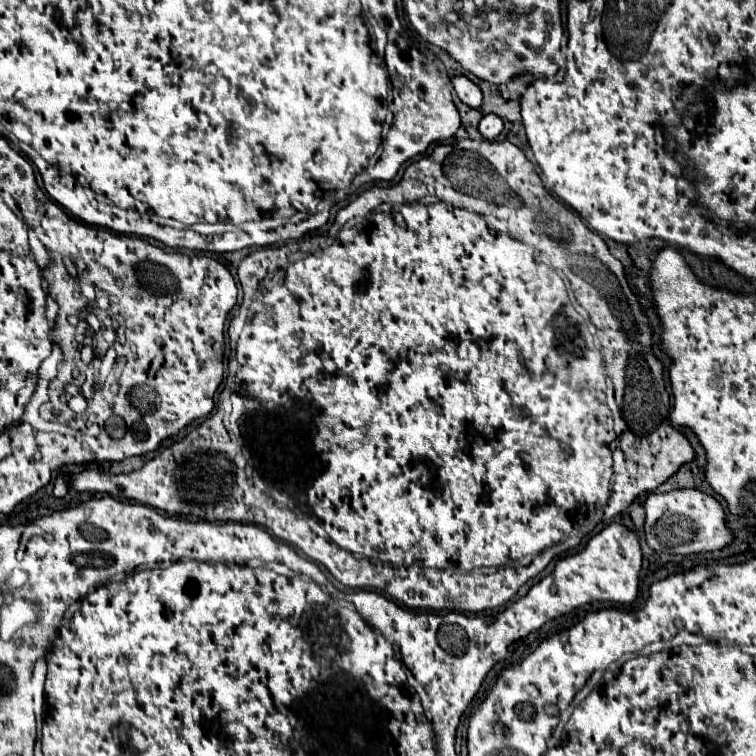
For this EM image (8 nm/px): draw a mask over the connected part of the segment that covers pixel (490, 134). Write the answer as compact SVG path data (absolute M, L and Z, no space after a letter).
M485 114L479 122L479 132L483 138L493 140L499 136L499 132L503 130L503 120L497 114Z

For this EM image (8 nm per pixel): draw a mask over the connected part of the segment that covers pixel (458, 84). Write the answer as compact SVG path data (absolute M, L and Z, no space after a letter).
M453 76L451 82L453 82L453 88L463 104L467 104L471 108L481 108L483 94L475 82L471 82L467 76Z

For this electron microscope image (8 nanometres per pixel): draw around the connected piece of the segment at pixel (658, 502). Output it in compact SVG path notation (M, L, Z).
M677 488L663 494L651 492L645 500L645 536L647 544L657 552L667 554L697 554L697 552L717 552L729 546L735 538L733 530L727 526L725 510L719 500L697 488Z

